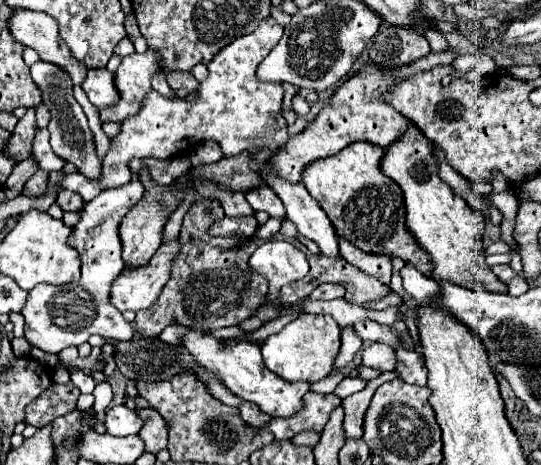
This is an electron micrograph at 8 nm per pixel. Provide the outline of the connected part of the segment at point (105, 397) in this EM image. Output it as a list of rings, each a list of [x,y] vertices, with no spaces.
[[[108,382],[98,384],[93,391],[93,395],[95,398],[93,408],[96,418],[103,423],[105,420],[105,408],[108,407],[113,398],[111,385]]]

